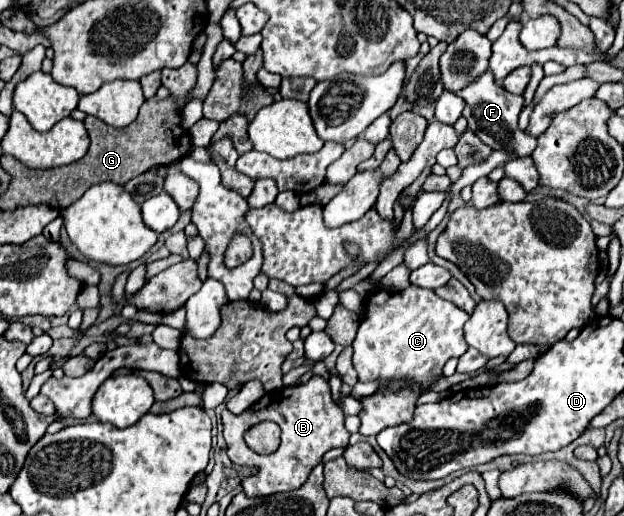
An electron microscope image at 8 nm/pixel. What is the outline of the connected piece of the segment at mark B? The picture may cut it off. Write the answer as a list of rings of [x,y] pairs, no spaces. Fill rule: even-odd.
[[[313,375],[303,385],[293,385],[287,389],[267,393],[253,407],[249,407],[239,415],[225,409],[221,417],[223,417],[223,437],[227,441],[229,459],[237,465],[255,469],[255,473],[245,477],[241,483],[247,497],[267,497],[273,493],[299,489],[307,481],[311,469],[321,463],[321,457],[329,449],[349,445],[349,431],[343,425],[345,415],[333,401],[329,383],[319,375]],[[265,419],[275,421],[281,427],[281,445],[275,453],[269,453],[269,455],[251,451],[243,441],[243,433],[251,425]]]

